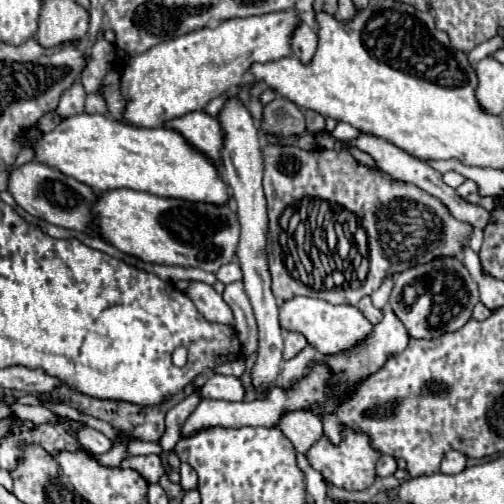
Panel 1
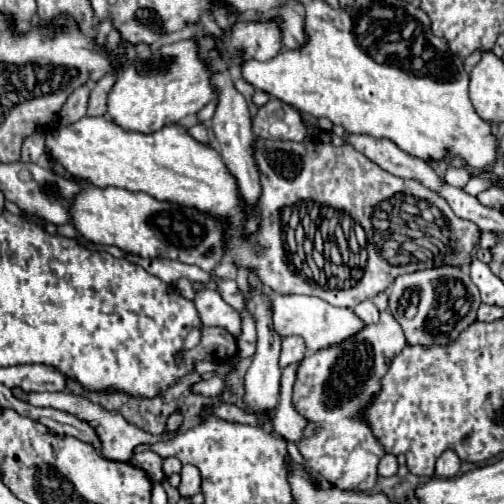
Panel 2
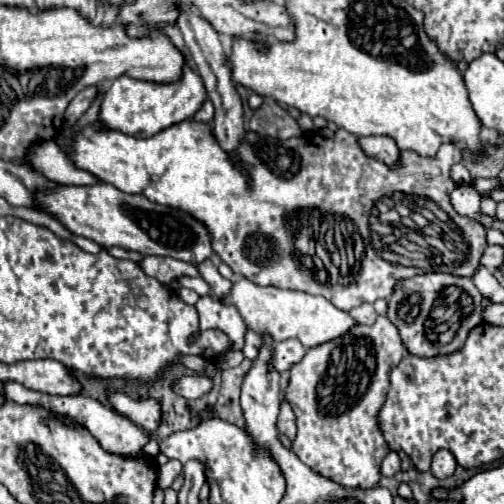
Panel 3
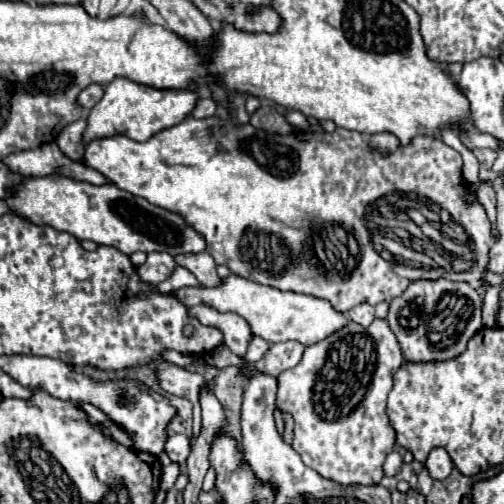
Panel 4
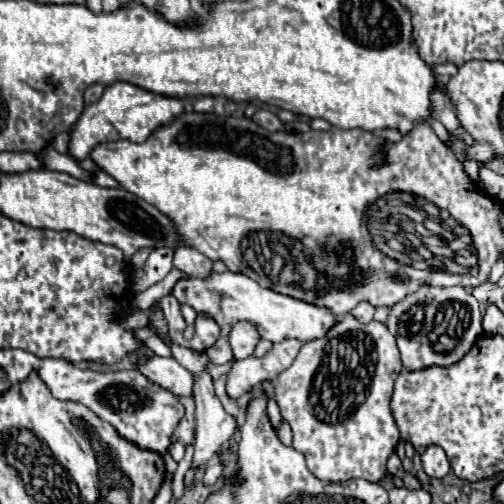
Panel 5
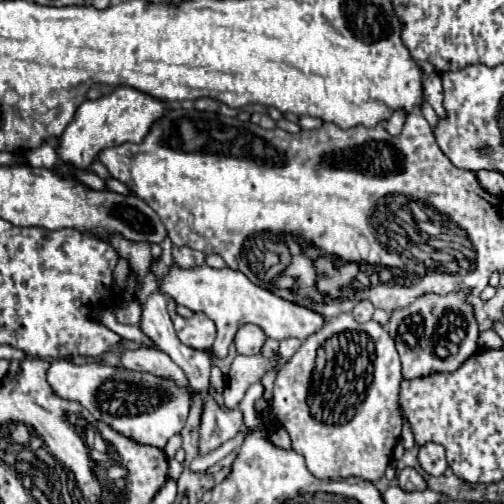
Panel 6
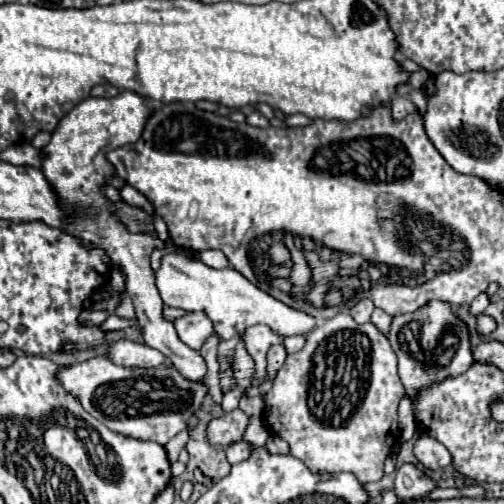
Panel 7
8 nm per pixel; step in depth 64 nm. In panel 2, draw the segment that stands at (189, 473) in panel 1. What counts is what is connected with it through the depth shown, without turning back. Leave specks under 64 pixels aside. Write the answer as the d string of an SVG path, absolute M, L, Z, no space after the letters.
M184 464L180 476L182 476L182 482L180 482L178 490L182 496L194 496L196 492L200 492L200 472L196 466Z

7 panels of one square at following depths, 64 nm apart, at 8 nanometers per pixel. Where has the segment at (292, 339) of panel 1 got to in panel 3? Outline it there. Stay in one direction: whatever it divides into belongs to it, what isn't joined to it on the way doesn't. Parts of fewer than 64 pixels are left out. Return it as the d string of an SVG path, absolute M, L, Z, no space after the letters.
M284 340L276 344L272 364L278 372L286 372L294 364L298 364L304 358L304 354L306 354L306 348L300 344L300 340Z

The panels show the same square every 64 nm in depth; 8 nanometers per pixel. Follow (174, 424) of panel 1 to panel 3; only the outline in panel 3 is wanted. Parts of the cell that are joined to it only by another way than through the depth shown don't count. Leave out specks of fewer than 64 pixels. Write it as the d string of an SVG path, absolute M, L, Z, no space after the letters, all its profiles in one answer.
M8 382L4 388L6 388L8 400L14 400L18 404L28 404L28 406L42 406L46 410L54 410L58 414L66 414L66 416L74 418L78 424L86 426L88 432L100 442L100 446L106 452L110 452L110 454L134 458L144 448L144 444L148 444L148 440L150 440L148 432L144 432L140 426L132 424L126 416L120 416L112 408L106 408L98 400L92 400L92 398L88 398L84 394L76 394L76 396L48 396L44 392L28 390L28 388L24 388L22 384L16 384L16 382Z

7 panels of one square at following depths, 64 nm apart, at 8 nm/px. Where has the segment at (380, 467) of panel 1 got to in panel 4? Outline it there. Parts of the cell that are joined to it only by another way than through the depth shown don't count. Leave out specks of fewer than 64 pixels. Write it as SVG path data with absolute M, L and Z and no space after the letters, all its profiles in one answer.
M390 452L386 456L386 462L384 462L384 474L394 476L400 472L400 466L402 466L402 456L398 452Z

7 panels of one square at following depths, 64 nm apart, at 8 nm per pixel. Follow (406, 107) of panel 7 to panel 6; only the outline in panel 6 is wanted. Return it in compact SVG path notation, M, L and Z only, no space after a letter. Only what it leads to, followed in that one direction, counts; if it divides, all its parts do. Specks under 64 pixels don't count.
M402 110L394 112L392 118L384 124L384 128L388 128L388 132L392 132L392 136L398 136L398 134L400 134L400 128L404 126L404 120L406 120L404 116L406 116L406 114L404 114Z

